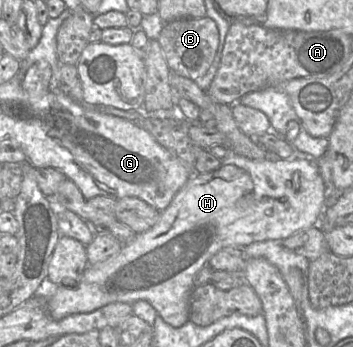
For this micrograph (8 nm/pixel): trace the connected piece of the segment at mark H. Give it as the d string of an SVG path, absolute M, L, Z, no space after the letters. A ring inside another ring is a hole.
M229 151L228 155L221 159L221 166L219 169L208 173L192 175L187 183L174 196L169 206L160 212L160 218L152 228L143 233L136 234L136 236L130 242L123 245L122 249L116 255L103 262L89 265L74 286L60 285L50 289L48 297L49 314L53 319L60 320L71 314L92 312L100 307L114 302L133 304L138 300L144 300L154 307L158 316L161 317L165 323L172 327L179 328L189 321L191 293L196 287L195 277L199 271L208 265L209 260L216 253L228 247L245 248L246 246L255 242L284 240L298 231L319 226L321 217L323 214L325 214L325 210L327 209L324 207L325 199L324 181L315 161L312 158L281 159L279 157L274 157L263 160L252 160Z

